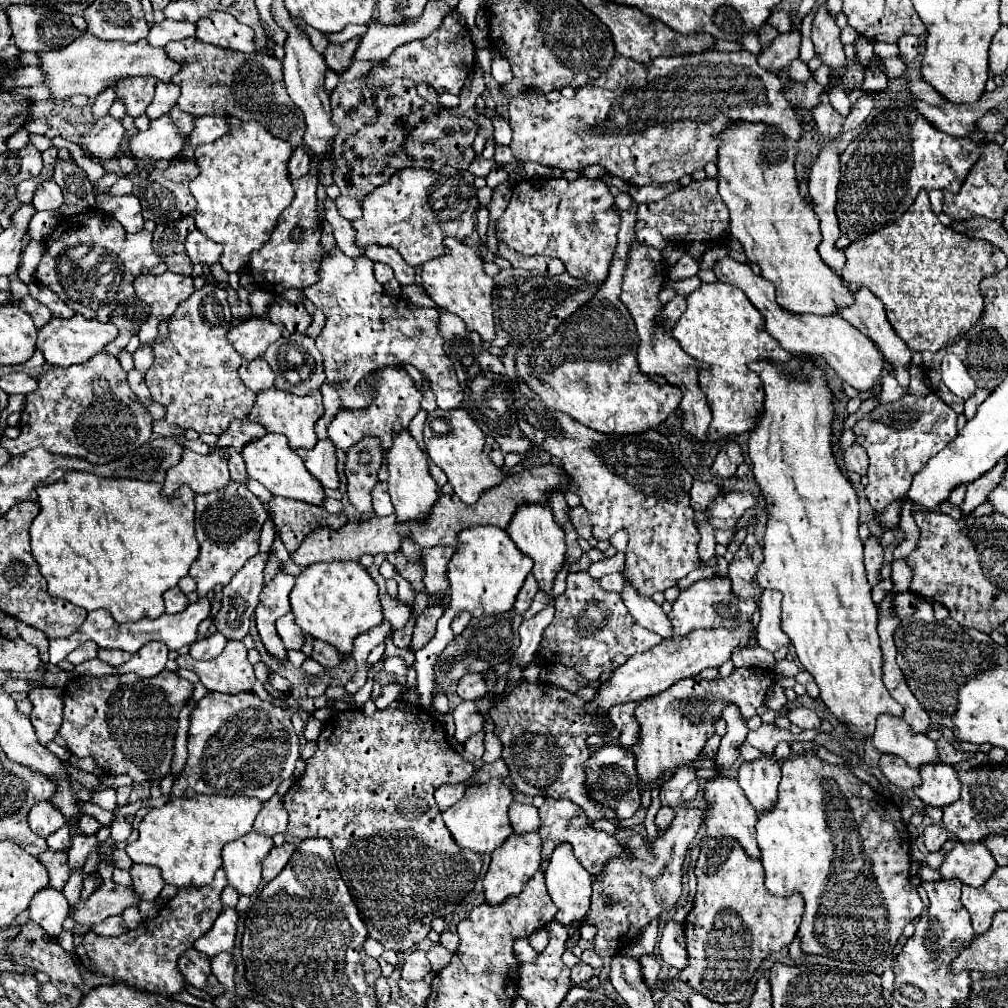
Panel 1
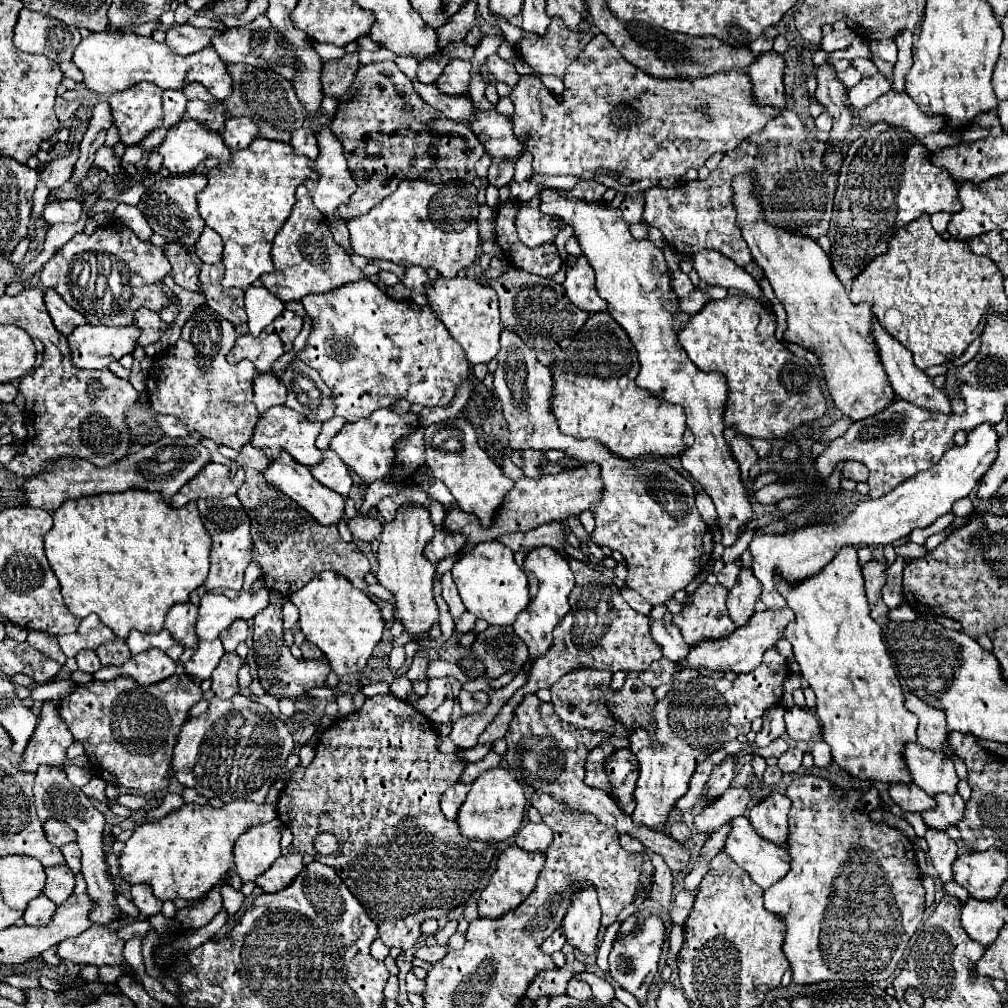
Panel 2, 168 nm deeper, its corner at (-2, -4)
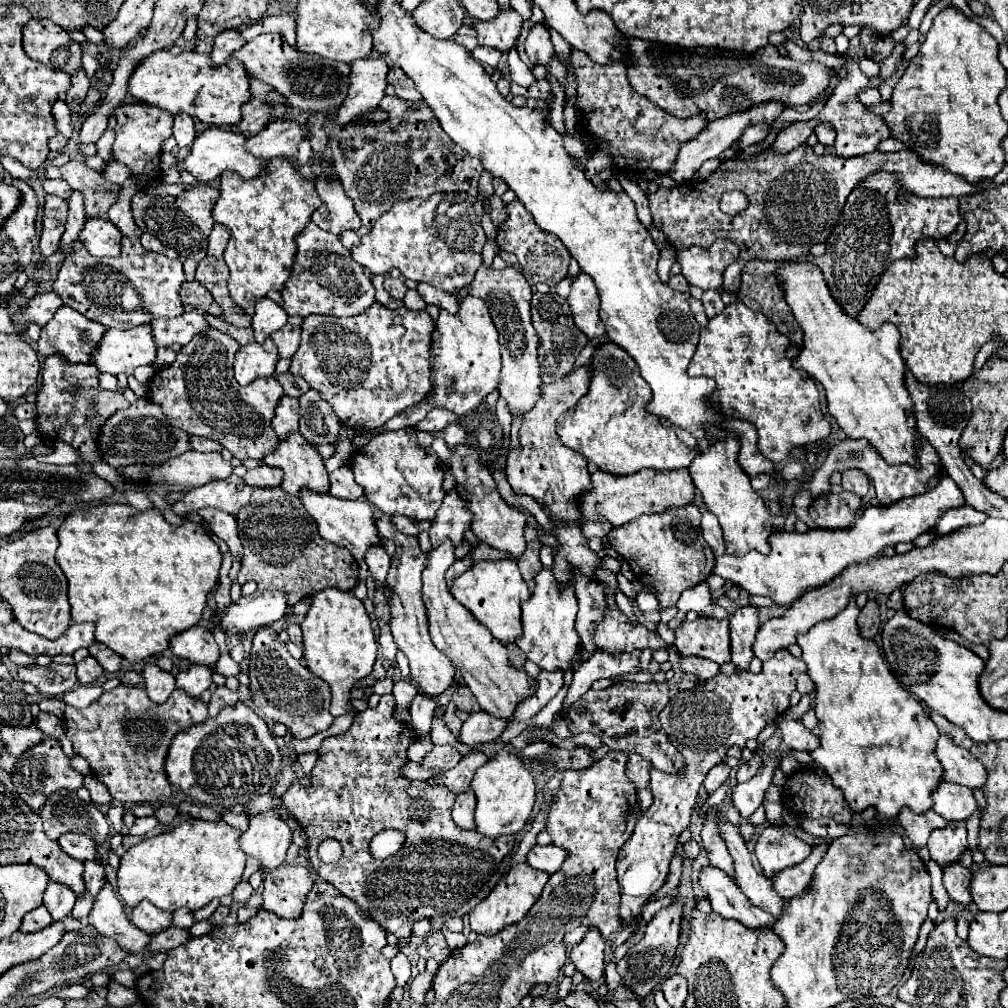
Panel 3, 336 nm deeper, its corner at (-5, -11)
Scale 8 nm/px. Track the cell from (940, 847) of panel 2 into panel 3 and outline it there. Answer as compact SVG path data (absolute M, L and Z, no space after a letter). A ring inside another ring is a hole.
M962 862L958 864L946 864L944 868L944 888L948 892L948 896L958 902L960 906L968 906L972 902L970 892L968 892L968 884L970 884L970 870L962 866Z

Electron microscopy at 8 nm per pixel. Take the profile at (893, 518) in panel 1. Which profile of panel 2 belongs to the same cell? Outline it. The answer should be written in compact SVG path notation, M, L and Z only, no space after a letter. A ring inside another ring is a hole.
M989 423L977 425L971 433L967 433L967 445L949 449L941 461L929 469L919 473L917 477L901 483L891 493L879 499L861 501L853 513L845 519L831 521L831 523L813 523L793 529L789 533L773 535L763 533L755 535L749 543L749 551L753 557L753 575L763 585L763 603L769 609L787 607L785 597L775 587L775 575L781 575L785 581L803 581L807 577L817 575L833 557L839 553L841 547L871 547L871 545L887 545L897 539L907 537L913 529L929 527L935 519L949 513L953 503L967 497L971 489L979 483L985 471L993 465L997 457L997 441L999 435L993 431Z

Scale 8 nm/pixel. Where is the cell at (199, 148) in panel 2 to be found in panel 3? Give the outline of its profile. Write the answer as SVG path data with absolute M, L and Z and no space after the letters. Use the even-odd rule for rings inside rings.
M206 128L202 130L194 144L190 146L190 154L184 158L184 168L198 180L198 182L210 182L214 178L218 178L224 170L232 170L232 172L238 172L242 178L254 178L256 174L262 172L262 164L264 160L256 158L256 156L250 156L246 150L244 150L244 136L238 134L238 132L232 132L232 130L224 130L224 128Z

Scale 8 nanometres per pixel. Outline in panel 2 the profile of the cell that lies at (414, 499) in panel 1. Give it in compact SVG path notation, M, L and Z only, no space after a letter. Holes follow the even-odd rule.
M405 507L397 511L397 517L383 525L377 551L377 581L393 595L393 619L403 623L405 631L421 641L429 629L439 623L439 611L433 599L433 563L425 561L423 547L435 533L435 525L429 519L429 511L421 507Z

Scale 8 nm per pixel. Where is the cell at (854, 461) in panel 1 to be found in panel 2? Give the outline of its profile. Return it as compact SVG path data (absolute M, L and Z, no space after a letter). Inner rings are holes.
M847 461L847 463L843 463L841 473L843 473L843 477L853 479L855 483L867 481L867 477L869 477L869 471L865 469L865 465L863 465L863 463L857 463L857 461Z

